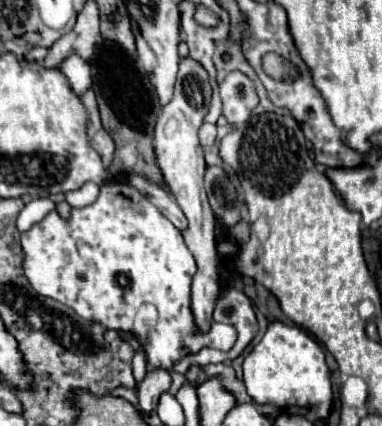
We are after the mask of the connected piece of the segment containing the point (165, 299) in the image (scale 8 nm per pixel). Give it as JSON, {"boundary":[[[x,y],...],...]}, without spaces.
{"boundary":[[[115,178],[101,186],[99,198],[85,206],[73,208],[71,220],[63,220],[51,210],[41,222],[33,224],[21,234],[23,244],[23,268],[31,286],[47,298],[67,304],[81,318],[95,320],[111,330],[127,330],[135,334],[135,312],[143,306],[155,308],[155,320],[147,320],[147,330],[139,332],[141,346],[147,354],[147,370],[167,368],[171,370],[185,354],[195,354],[203,346],[229,352],[237,340],[237,330],[229,324],[213,322],[211,330],[201,334],[197,330],[191,310],[191,280],[195,274],[195,260],[181,238],[181,232],[141,194],[135,186],[129,186],[125,178]]]}

